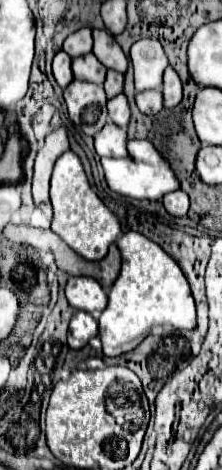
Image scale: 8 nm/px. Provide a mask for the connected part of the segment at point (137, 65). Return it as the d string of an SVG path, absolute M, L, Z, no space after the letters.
M137 40L131 46L131 64L137 90L161 88L161 76L169 62L157 40Z

